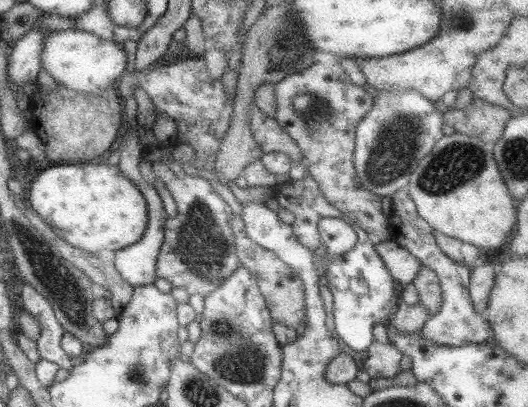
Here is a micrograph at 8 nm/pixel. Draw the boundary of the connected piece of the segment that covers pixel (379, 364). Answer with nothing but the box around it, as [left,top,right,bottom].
[337,323,402,379]

